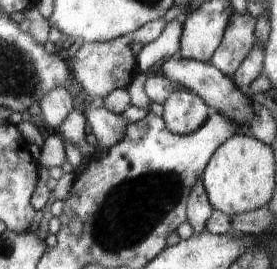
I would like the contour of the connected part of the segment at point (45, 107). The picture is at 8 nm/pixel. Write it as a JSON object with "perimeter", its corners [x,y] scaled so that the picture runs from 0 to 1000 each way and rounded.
{"perimeter":[[[202,323],[166,361],[144,368],[144,390],[130,401],[126,424],[159,442],[166,465],[206,480],[231,457],[245,420],[267,405],[260,368],[264,346],[256,338],[238,338],[231,323],[224,331]]]}

